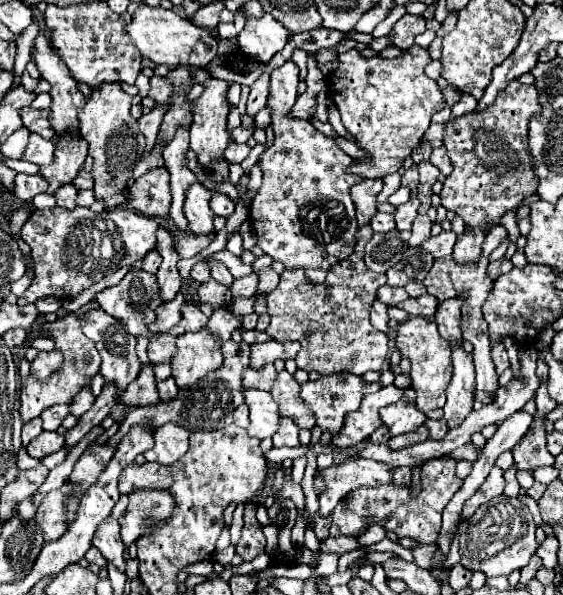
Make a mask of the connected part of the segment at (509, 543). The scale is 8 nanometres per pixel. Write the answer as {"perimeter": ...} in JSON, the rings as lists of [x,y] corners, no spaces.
{"perimeter":[[[501,495],[493,503],[485,503],[485,507],[479,507],[467,531],[459,537],[461,565],[469,567],[471,571],[483,571],[487,577],[509,575],[515,569],[523,569],[539,549],[535,529],[537,525],[527,505],[523,505],[521,499]]]}

